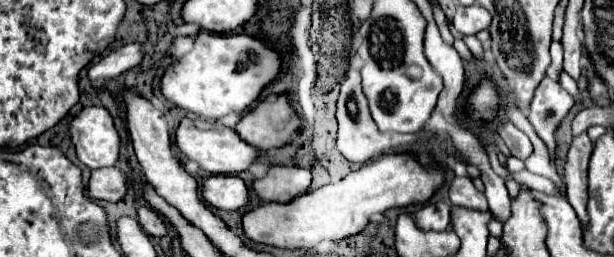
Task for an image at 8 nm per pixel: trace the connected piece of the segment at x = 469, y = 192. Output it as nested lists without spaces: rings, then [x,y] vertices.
[[[454,177],[450,185],[450,201],[462,207],[474,207],[480,211],[488,209],[484,193],[480,193],[468,177]]]

